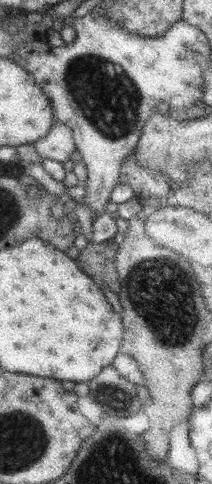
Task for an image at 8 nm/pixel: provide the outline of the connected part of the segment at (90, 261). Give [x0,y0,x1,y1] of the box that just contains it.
[78,232,124,292]

